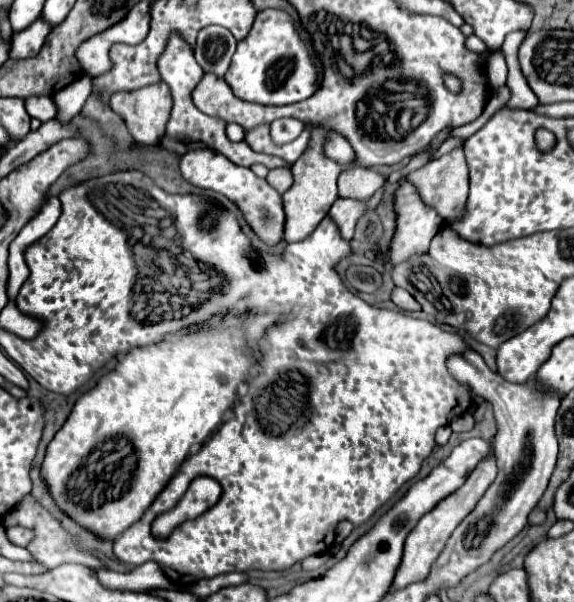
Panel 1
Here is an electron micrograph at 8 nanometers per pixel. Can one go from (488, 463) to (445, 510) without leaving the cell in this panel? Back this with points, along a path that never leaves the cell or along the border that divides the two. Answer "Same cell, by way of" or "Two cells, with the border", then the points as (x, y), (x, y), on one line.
Same cell, by way of (466, 489)

